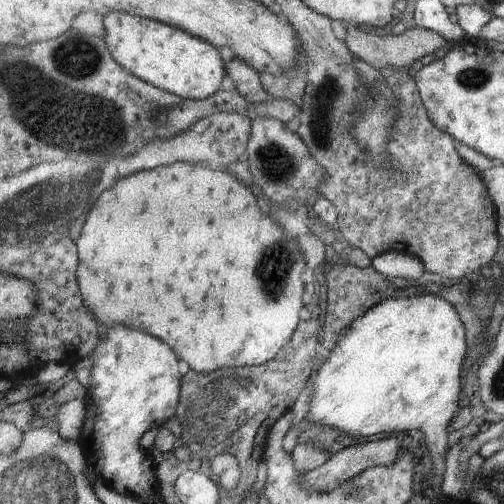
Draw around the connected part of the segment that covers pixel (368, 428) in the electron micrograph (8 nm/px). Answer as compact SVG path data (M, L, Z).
M423 294L413 298L383 300L363 316L358 316L343 330L333 344L330 356L318 367L316 374L311 375L313 391L301 426L308 422L321 423L339 432L339 435L346 433L355 436L419 429L424 433L424 445L431 459L431 487L438 494L437 497L443 496L440 485L448 450L445 427L450 426L451 418L459 410L461 368L467 348L463 326L453 308L449 302L437 296Z

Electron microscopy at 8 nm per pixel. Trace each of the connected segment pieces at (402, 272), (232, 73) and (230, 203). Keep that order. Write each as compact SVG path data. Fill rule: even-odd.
M389 251L374 256L370 267L387 279L416 279L424 271L424 266L416 256L399 251Z
M233 58L227 64L223 64L223 70L227 76L234 82L235 92L243 96L249 104L261 104L269 99L268 94L263 90L259 75L255 70L251 70L245 62L239 58Z
M177 162L173 166L159 166L155 170L143 170L129 178L121 178L117 184L117 198L115 198L115 188L111 188L103 192L99 204L91 210L91 216L87 218L83 234L78 240L78 254L81 260L78 282L83 300L86 301L87 308L95 312L101 324L111 326L121 322L121 324L131 324L135 328L143 328L145 332L151 332L161 340L167 340L167 344L171 344L171 348L175 348L175 352L179 352L179 356L183 356L183 360L187 360L187 364L191 364L191 368L199 373L211 373L224 367L260 366L275 358L279 350L292 338L300 321L297 312L301 310L306 300L301 283L301 272L306 266L303 264L303 254L299 250L297 239L287 238L280 225L259 212L253 194L235 176L221 170L203 168L199 164Z

